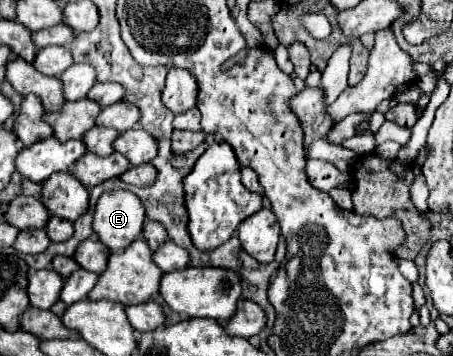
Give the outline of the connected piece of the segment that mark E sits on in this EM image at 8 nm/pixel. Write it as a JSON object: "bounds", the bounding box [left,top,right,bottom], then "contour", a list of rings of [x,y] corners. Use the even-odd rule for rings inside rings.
{"bounds":[94,192,144,254],"contour":[[[104,192],[94,208],[94,232],[112,254],[122,252],[142,234],[144,218],[144,206],[132,192]]]}

